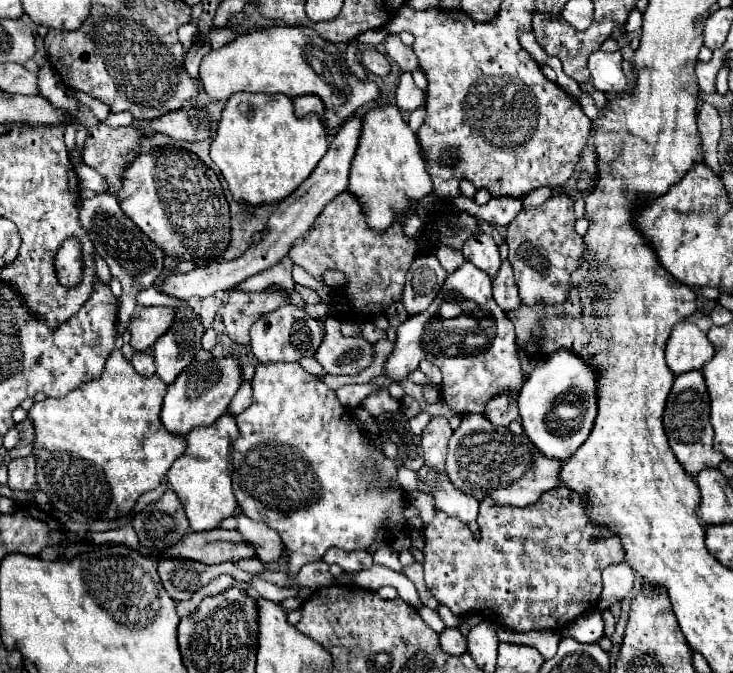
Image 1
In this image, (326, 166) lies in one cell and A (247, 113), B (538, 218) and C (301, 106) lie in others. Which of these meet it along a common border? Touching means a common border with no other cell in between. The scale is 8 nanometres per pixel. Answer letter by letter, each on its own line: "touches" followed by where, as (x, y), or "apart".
A: touches (309, 175)
B: apart
C: apart

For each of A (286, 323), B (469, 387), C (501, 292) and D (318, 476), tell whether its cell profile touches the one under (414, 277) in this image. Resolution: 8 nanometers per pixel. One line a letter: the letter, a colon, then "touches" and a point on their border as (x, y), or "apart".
A: apart
B: touches (433, 299)
C: apart
D: apart

